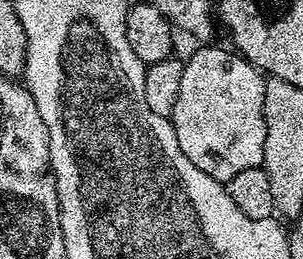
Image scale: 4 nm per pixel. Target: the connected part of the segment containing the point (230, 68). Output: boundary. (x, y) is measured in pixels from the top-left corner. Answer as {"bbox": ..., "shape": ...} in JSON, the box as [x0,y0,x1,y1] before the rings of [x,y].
{"bbox":[171,45,267,184],"shape":[[[202,45],[202,50],[197,50],[190,58],[184,59],[183,80],[179,80],[179,100],[175,100],[171,121],[183,156],[187,156],[187,160],[191,160],[191,164],[195,164],[199,172],[207,172],[207,176],[211,176],[215,181],[227,184],[237,173],[245,171],[246,168],[261,166],[263,163],[263,96],[267,78],[262,71],[232,49],[224,50],[221,46],[213,45]]]}

